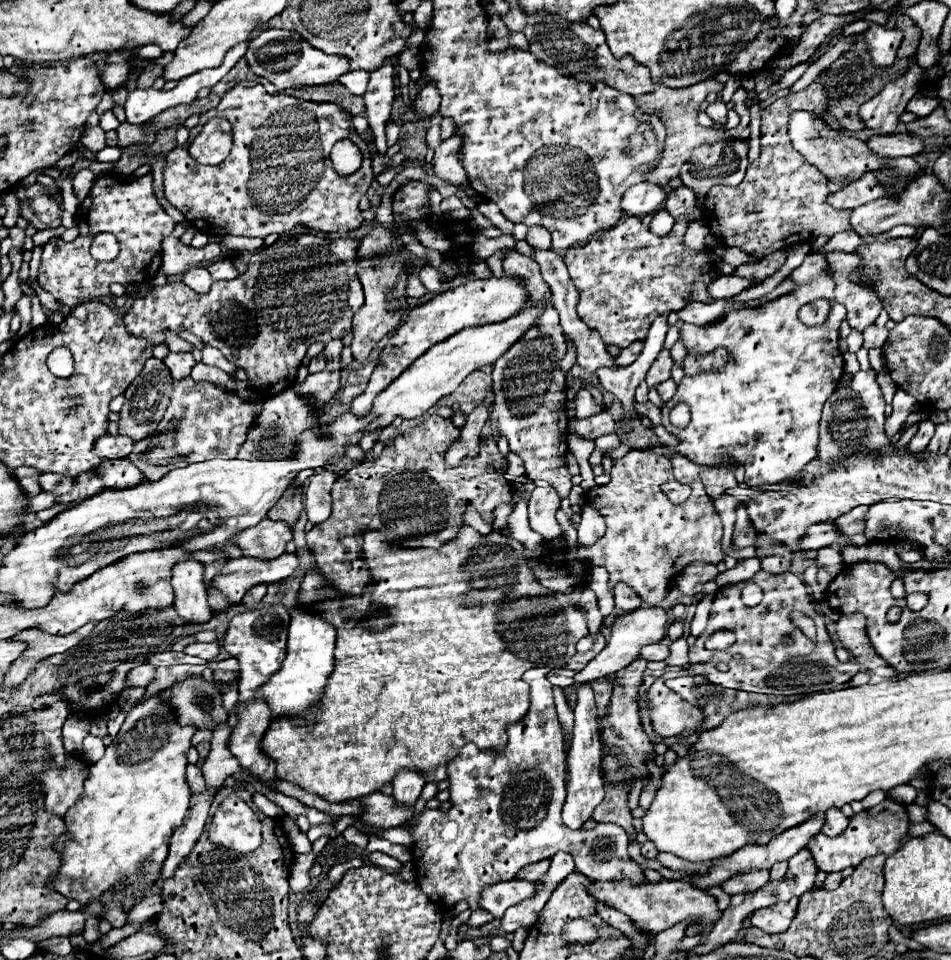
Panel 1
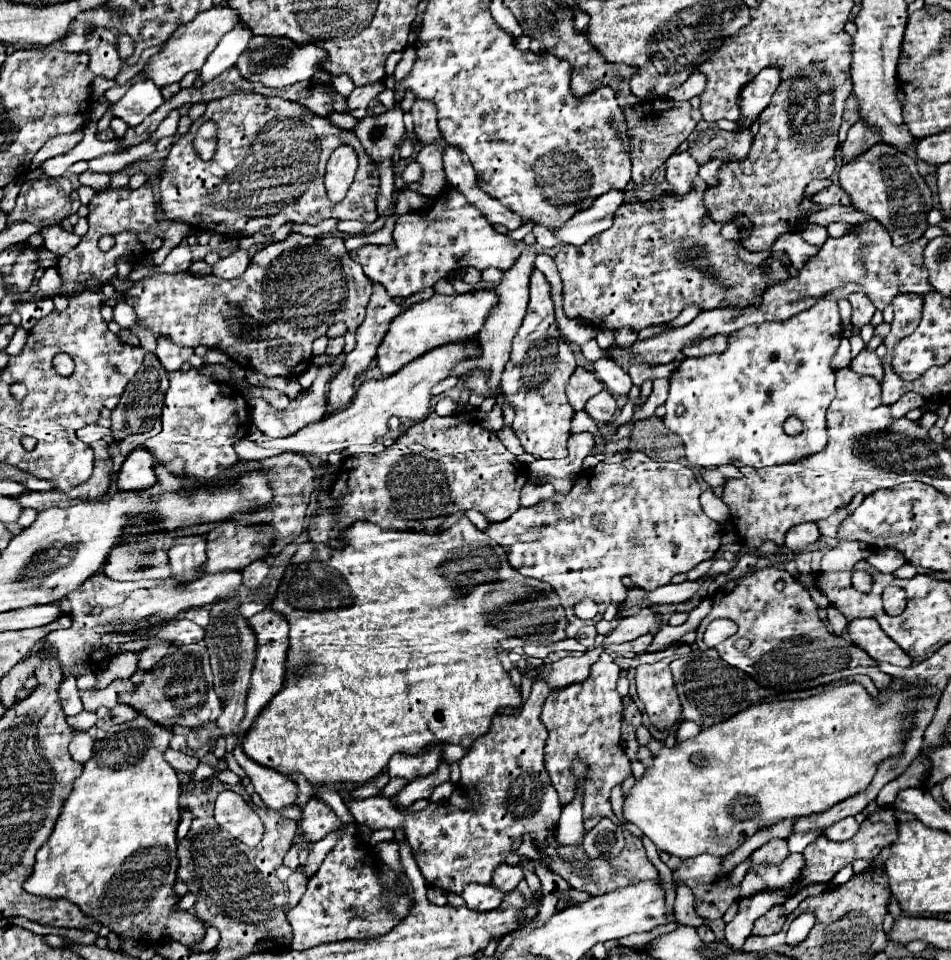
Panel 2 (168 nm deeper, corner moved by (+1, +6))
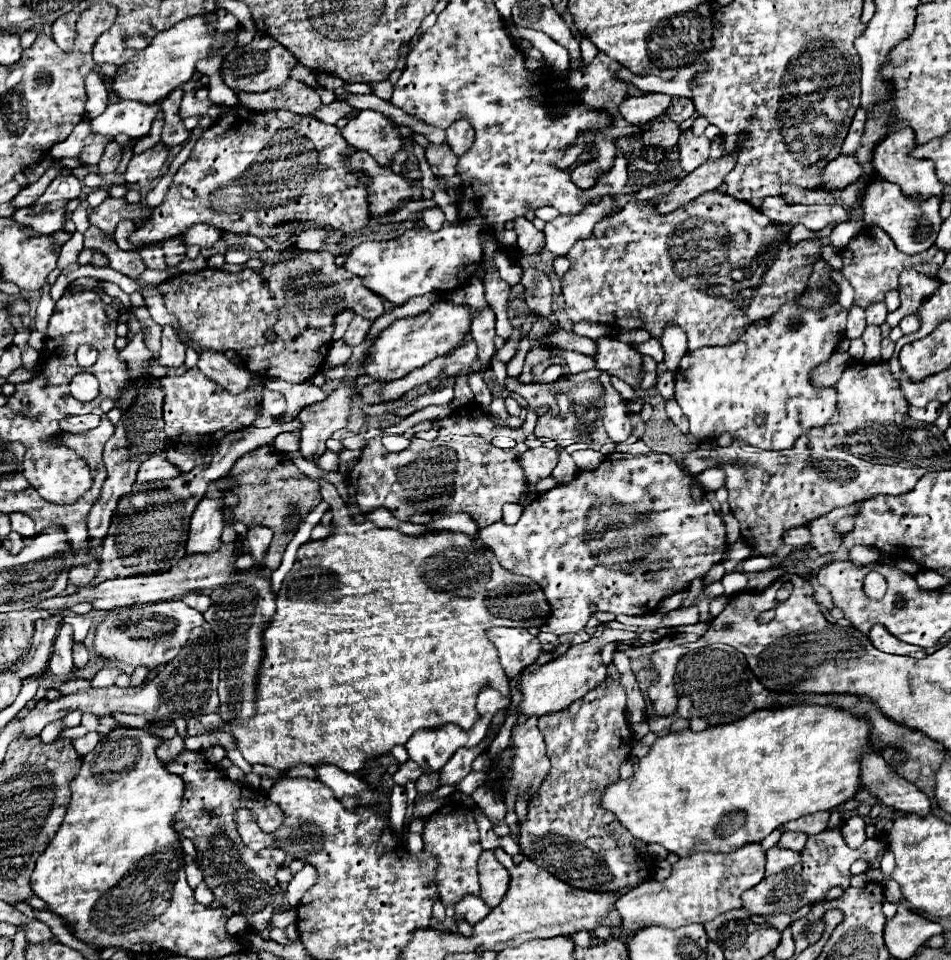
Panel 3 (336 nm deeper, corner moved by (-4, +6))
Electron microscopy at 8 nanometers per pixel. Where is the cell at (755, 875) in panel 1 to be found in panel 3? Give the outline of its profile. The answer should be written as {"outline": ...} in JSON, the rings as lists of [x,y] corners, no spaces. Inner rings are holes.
{"outline":[[[785,832],[779,840],[779,846],[785,846],[789,850],[795,850],[795,852],[801,852],[803,846],[807,842],[807,834],[805,832]]]}

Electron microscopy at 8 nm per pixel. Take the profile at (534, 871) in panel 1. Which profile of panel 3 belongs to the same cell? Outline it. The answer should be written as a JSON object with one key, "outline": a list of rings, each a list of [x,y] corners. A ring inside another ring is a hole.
{"outline":[[[487,850],[479,858],[479,882],[481,882],[481,898],[489,902],[489,908],[497,906],[509,888],[509,872],[495,860],[495,852]]]}

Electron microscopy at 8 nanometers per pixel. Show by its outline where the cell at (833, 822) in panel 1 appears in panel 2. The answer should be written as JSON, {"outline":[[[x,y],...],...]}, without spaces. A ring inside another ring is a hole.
{"outline":[[[848,816],[848,818],[844,818],[844,820],[836,822],[836,824],[832,824],[828,830],[824,830],[826,838],[836,840],[836,842],[850,840],[856,832],[858,832],[858,822],[856,822],[852,816]]]}

